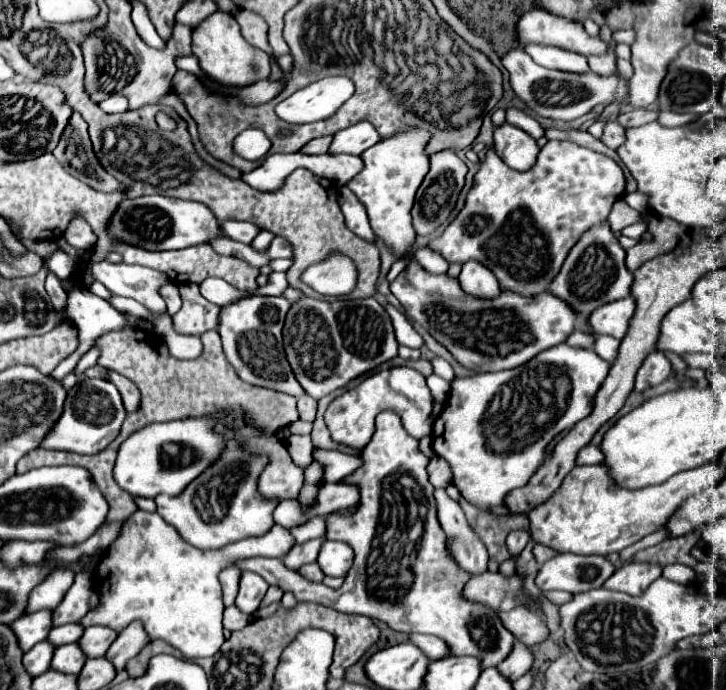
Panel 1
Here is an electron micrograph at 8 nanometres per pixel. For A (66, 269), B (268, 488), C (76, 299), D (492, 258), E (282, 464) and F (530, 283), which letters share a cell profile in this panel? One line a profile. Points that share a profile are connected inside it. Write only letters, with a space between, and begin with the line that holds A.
A
B E
C
D F

